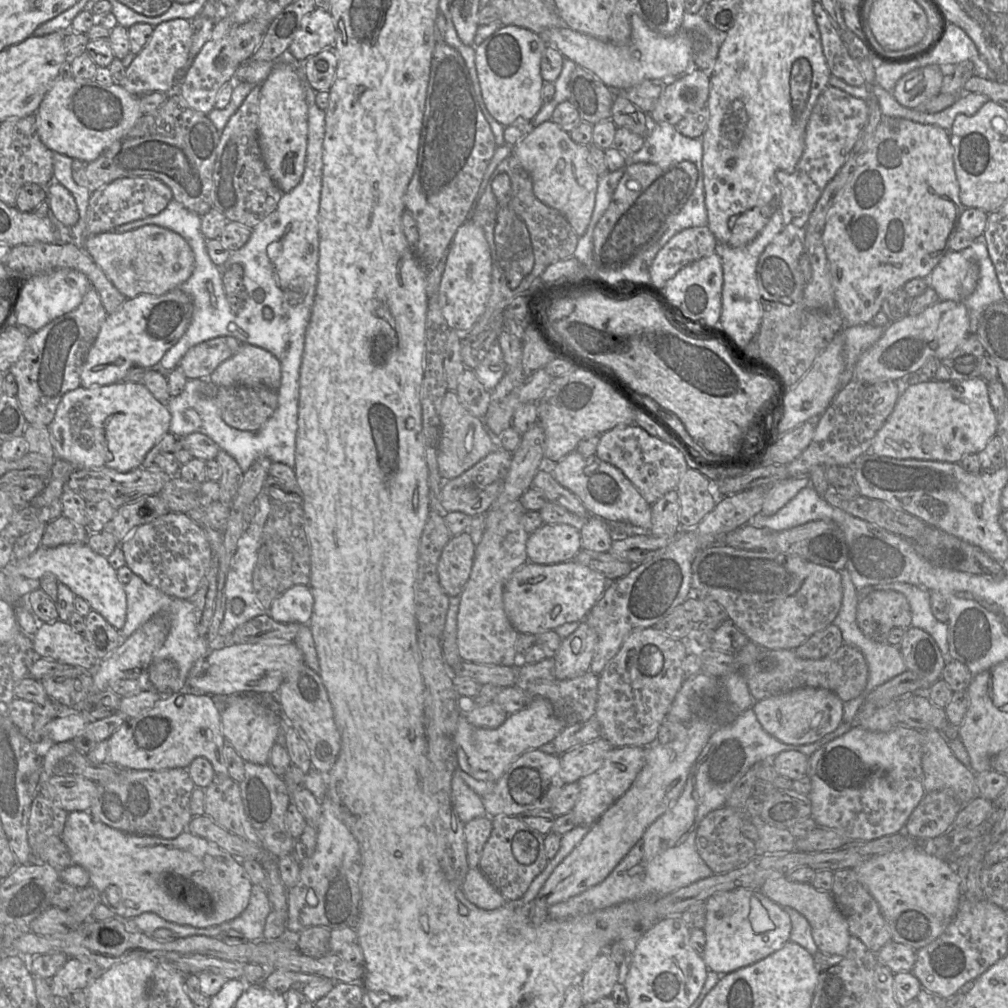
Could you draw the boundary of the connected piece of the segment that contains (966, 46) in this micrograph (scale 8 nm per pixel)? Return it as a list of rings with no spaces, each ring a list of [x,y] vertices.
[[[947,22],[943,31],[926,54],[910,60],[915,67],[922,65],[951,66],[970,61],[977,67],[986,67],[971,38],[958,26]]]

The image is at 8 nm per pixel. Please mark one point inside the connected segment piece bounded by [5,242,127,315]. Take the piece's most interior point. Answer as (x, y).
(30, 259)

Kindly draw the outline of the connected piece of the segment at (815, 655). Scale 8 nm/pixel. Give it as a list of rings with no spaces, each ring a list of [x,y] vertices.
[[[833,624],[812,635],[794,651],[803,659],[821,659],[835,652],[843,643],[841,630]]]

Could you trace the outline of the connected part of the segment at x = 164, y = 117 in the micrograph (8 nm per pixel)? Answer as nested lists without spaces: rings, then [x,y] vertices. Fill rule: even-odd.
[[[173,91],[161,107],[143,114],[124,137],[112,143],[97,159],[91,162],[73,159],[72,177],[76,184],[91,193],[119,178],[159,179],[171,189],[174,200],[202,217],[212,208],[213,169],[221,133],[207,115],[192,109],[177,91]]]

